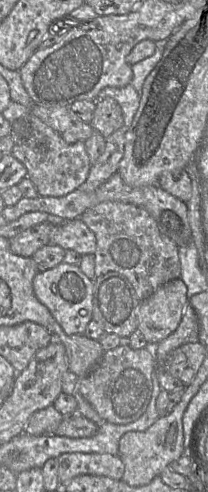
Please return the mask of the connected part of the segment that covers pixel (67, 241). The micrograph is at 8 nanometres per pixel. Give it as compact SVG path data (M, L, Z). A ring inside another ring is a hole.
M80 218L54 220L54 223L50 244L58 245L64 250L73 250L80 255L94 255L96 237Z

